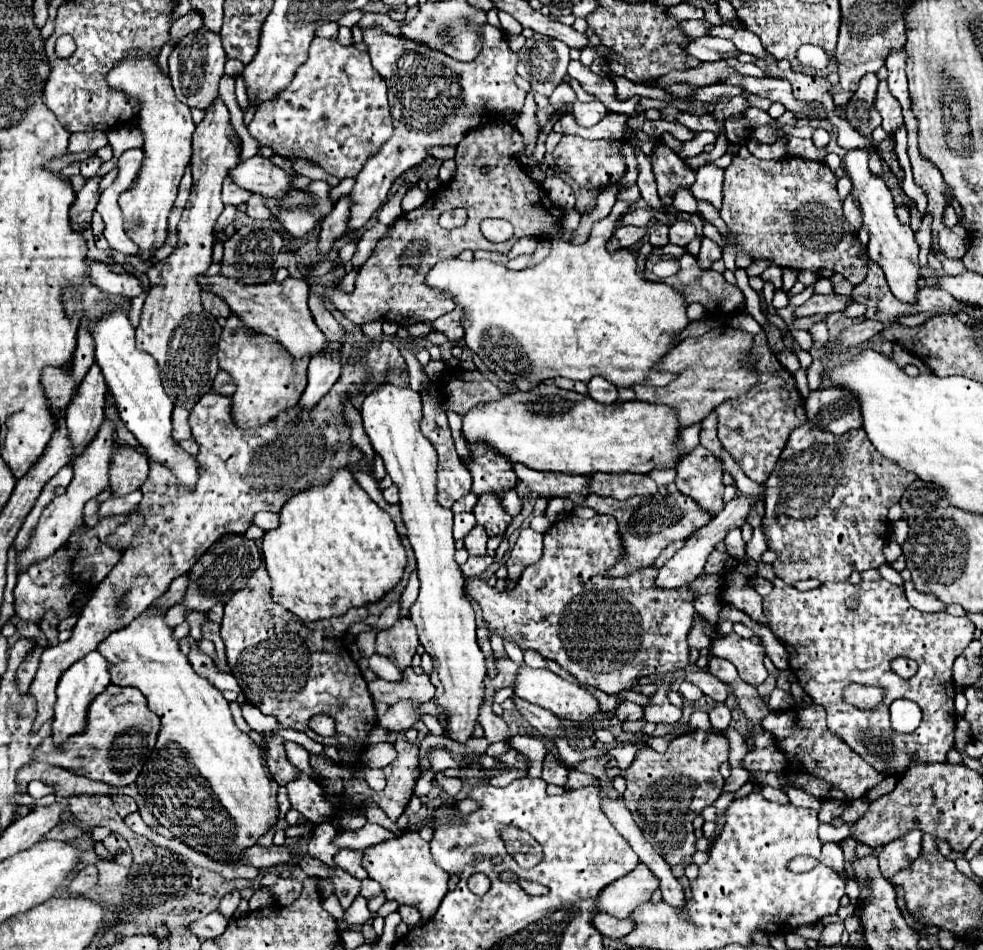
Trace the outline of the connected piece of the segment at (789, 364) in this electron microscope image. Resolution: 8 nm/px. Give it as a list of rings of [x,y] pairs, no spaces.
[[[786,349],[784,353],[780,353],[780,355],[778,355],[778,361],[780,361],[780,363],[782,363],[790,373],[796,373],[796,371],[800,369],[798,357],[796,357],[792,351],[788,351],[788,349]]]

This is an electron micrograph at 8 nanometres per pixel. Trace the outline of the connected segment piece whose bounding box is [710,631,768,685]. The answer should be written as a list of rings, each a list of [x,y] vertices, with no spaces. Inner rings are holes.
[[[716,631],[712,633],[712,637],[718,637],[712,641],[710,645],[710,653],[714,657],[726,659],[730,661],[736,669],[742,681],[750,683],[750,685],[760,685],[766,681],[768,671],[764,667],[764,647],[744,639],[740,635],[736,635],[734,631],[728,635],[722,635]]]

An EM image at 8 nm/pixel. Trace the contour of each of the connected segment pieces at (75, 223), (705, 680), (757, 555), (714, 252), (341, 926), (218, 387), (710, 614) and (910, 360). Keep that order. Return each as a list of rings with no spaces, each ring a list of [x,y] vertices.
[[[100,177],[88,179],[86,187],[76,195],[76,201],[70,209],[70,227],[74,231],[84,231],[90,227],[90,217],[92,217],[92,211],[96,209],[98,197],[100,197],[98,183],[100,183]]]
[[[686,671],[686,681],[698,685],[702,693],[711,697],[716,703],[724,703],[726,697],[730,695],[730,687],[706,671]]]
[[[754,528],[751,540],[746,544],[746,555],[760,562],[762,553],[768,549],[766,537],[761,528]]]
[[[704,237],[702,239],[702,249],[698,253],[698,267],[700,269],[710,269],[716,259],[722,259],[720,247],[714,241],[710,241],[708,237]]]
[[[358,895],[358,897],[354,899],[354,903],[346,909],[342,921],[338,921],[338,931],[342,933],[342,931],[346,931],[350,925],[362,925],[362,923],[366,923],[368,919],[370,919],[370,911],[368,911],[368,907],[366,907],[366,899],[364,899],[362,895]]]
[[[220,371],[220,373],[216,375],[216,381],[214,381],[214,391],[216,391],[216,393],[222,393],[222,395],[234,395],[236,385],[234,385],[234,381],[232,381],[230,373]]]
[[[718,594],[700,595],[694,600],[693,605],[697,613],[703,615],[713,625],[717,624],[723,607],[720,597],[718,599]]]
[[[894,345],[892,361],[894,361],[900,369],[904,369],[906,365],[916,365],[916,367],[920,369],[920,373],[928,373],[928,371],[930,371],[930,369],[926,369],[926,365],[924,365],[922,361],[918,361],[918,357],[916,357],[916,355],[912,355],[912,353],[904,351],[900,345]]]

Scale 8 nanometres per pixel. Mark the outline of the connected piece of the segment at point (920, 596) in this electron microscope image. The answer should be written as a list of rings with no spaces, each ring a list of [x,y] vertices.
[[[908,581],[904,583],[904,591],[906,591],[906,597],[910,601],[910,605],[918,611],[926,611],[926,613],[936,613],[936,611],[944,611],[946,605],[942,601],[938,601],[934,595],[924,595],[924,593],[918,593],[914,589],[914,583]]]

